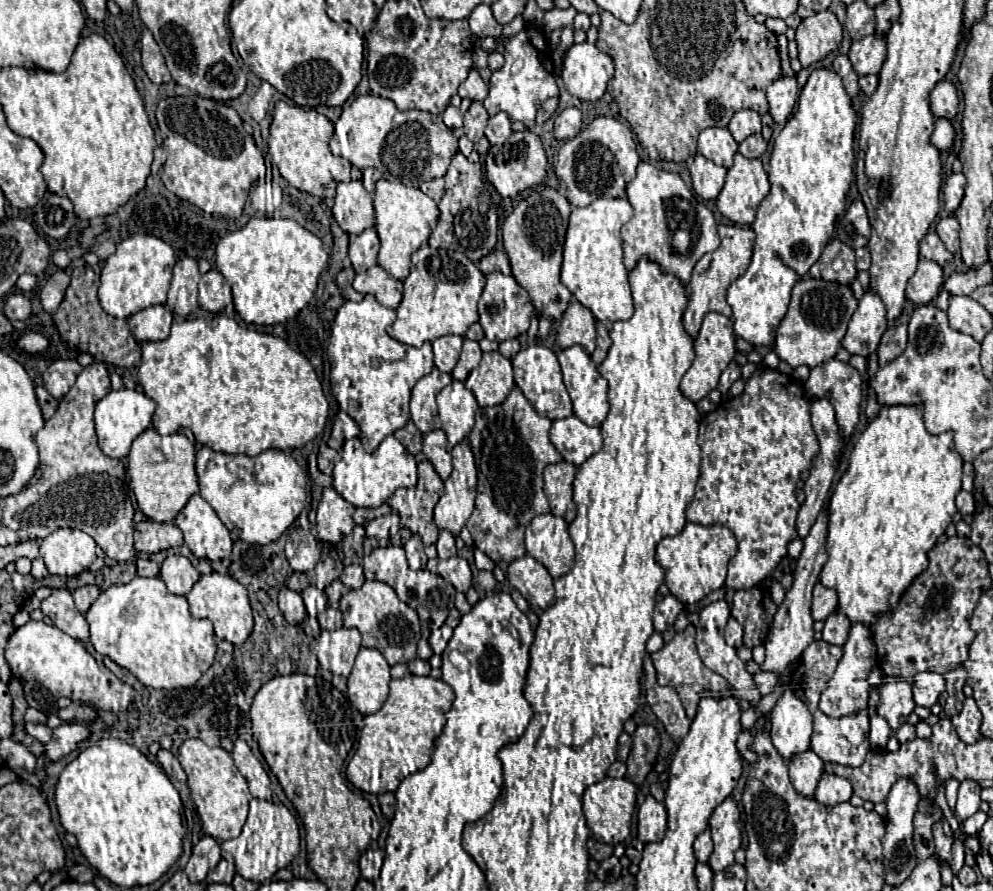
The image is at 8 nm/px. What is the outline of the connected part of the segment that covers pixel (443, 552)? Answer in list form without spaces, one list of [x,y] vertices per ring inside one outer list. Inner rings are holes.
[[[440,530],[440,536],[438,536],[438,542],[436,542],[436,548],[438,548],[438,556],[440,558],[452,558],[456,554],[456,544],[454,544],[454,536],[446,530]]]

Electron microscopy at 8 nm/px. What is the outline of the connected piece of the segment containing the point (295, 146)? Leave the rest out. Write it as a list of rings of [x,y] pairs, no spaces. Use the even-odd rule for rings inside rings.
[[[286,102],[276,104],[274,118],[270,124],[268,152],[272,156],[272,162],[278,166],[282,178],[290,186],[318,198],[334,198],[336,184],[351,180],[350,162],[332,156],[328,148],[332,134],[334,134],[332,122],[324,114],[318,114],[314,108],[300,108]]]

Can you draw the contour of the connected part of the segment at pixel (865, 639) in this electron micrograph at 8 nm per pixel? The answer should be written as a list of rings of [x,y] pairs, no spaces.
[[[852,624],[850,628],[850,636],[848,642],[844,644],[844,656],[838,662],[838,668],[834,672],[834,676],[828,682],[828,688],[824,690],[822,698],[820,698],[820,710],[828,716],[840,718],[840,716],[848,716],[848,714],[856,714],[862,708],[868,708],[868,672],[874,666],[874,642],[872,642],[872,632],[868,626],[864,624]]]

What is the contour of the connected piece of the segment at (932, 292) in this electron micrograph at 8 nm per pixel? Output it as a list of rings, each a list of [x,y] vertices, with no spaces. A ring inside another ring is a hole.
[[[920,258],[918,270],[908,280],[908,286],[906,286],[906,300],[916,306],[930,304],[938,296],[942,282],[944,282],[942,268],[932,260]]]

